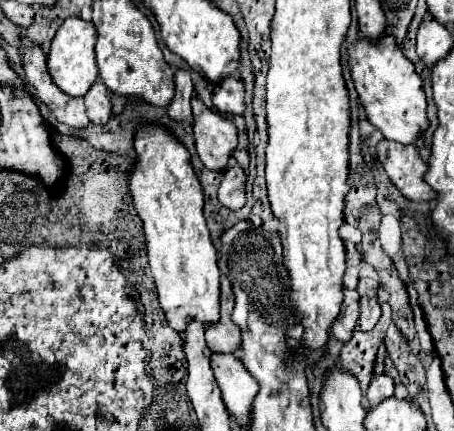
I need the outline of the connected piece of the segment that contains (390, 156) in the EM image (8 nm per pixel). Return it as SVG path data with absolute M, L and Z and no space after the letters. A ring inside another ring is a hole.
M383 139L377 145L377 153L385 173L407 199L421 203L421 201L431 201L437 197L423 179L427 171L427 163L421 159L415 145L405 147L401 143Z

